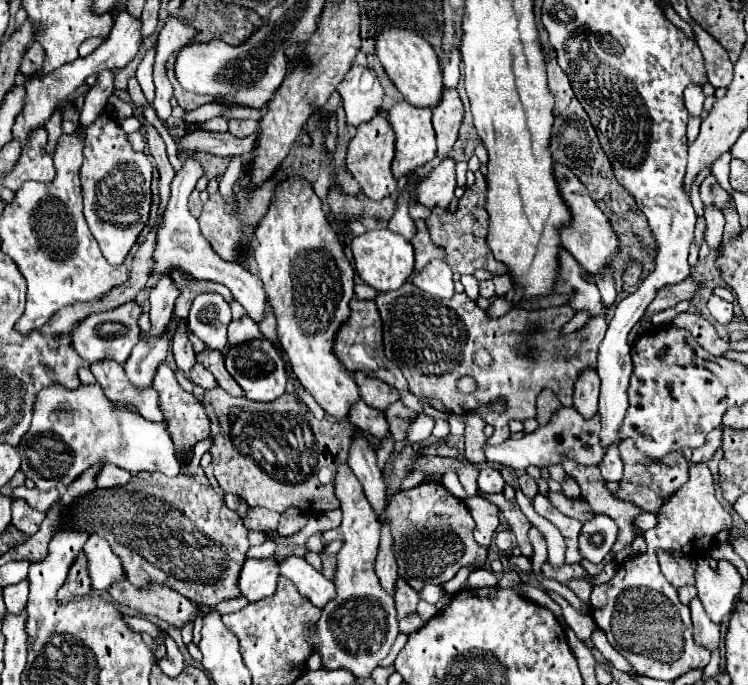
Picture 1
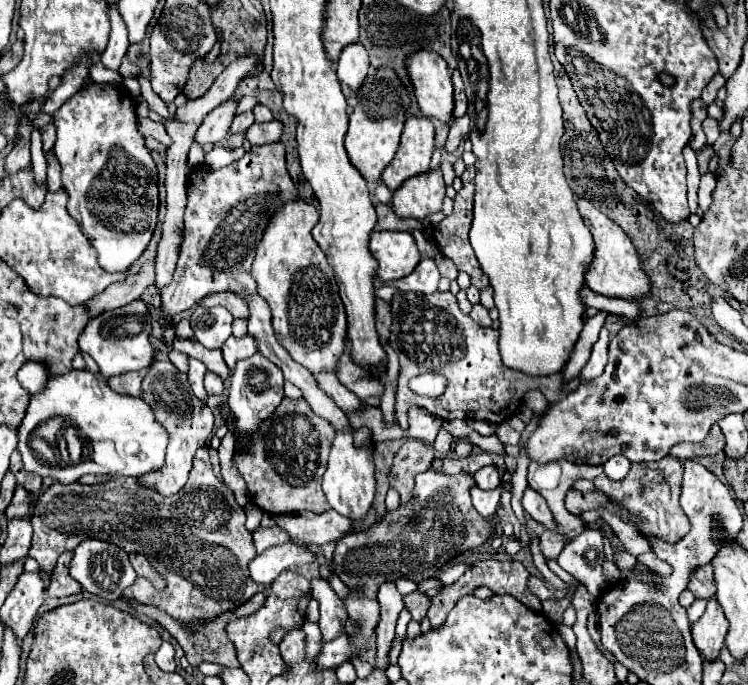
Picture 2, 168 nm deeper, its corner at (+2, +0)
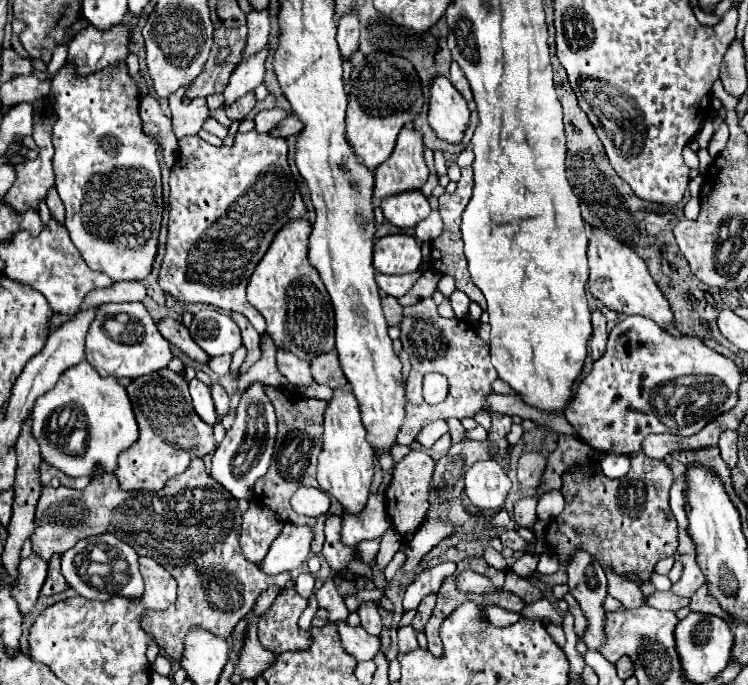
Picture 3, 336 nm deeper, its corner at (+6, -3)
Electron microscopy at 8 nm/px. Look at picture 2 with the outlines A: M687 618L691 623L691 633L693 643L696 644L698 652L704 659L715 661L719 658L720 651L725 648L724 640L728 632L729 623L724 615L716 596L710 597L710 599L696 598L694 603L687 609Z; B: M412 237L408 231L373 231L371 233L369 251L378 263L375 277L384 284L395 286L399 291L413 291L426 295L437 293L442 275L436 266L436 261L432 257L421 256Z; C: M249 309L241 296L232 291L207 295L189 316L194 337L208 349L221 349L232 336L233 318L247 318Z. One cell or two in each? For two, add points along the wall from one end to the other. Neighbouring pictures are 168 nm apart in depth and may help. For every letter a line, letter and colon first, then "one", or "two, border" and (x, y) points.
A: two, border (707, 600), (704, 611), (691, 624)
B: two, border (422, 256), (408, 274), (398, 278), (392, 284)
C: two, border (197, 306), (209, 307), (220, 305), (233, 317)

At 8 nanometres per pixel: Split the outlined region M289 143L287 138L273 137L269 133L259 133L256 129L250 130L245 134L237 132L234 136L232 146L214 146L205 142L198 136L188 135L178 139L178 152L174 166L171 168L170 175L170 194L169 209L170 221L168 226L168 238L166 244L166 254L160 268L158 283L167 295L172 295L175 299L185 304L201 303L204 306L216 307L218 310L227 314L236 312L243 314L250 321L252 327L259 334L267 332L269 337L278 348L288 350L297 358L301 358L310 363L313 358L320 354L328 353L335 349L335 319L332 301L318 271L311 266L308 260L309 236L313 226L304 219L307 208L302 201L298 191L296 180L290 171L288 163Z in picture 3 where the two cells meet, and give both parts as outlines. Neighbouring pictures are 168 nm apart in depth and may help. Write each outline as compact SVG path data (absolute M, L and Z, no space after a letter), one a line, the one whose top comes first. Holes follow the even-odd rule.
M256 129L245 134L237 132L232 146L214 146L202 140L198 134L178 139L177 158L169 179L168 241L158 277L159 286L167 295L187 305L201 303L227 314L243 314L259 334L265 332L264 317L247 299L250 277L276 233L291 220L303 218L307 211L290 171L288 145L287 138L259 133Z
M307 219L291 220L280 229L272 244L269 245L262 260L257 264L254 273L250 277L247 287L247 299L252 307L260 312L266 321L265 332L272 337L272 341L278 348L288 350L297 358L310 363L320 354L328 353L335 349L335 319L332 301L318 271L311 266L308 260L309 236L313 226Z

